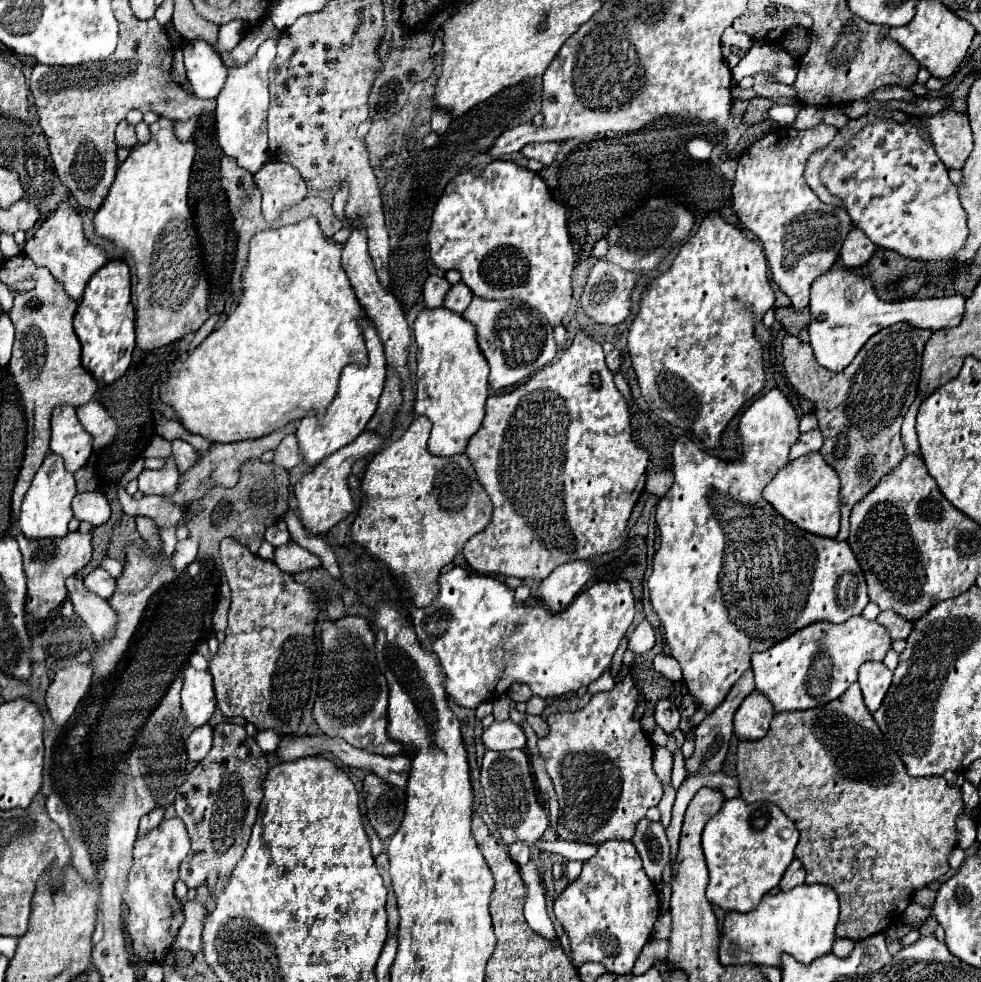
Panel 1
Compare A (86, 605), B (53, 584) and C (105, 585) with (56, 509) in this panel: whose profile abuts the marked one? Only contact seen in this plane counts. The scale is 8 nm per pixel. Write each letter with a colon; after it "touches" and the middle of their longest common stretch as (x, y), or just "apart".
A: apart
B: touches (44, 537)
C: apart

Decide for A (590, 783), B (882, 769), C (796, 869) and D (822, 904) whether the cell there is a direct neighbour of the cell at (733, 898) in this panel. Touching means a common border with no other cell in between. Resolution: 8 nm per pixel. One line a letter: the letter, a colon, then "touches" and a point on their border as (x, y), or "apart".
A: apart
B: touches (783, 813)
C: touches (785, 871)
D: touches (750, 909)

